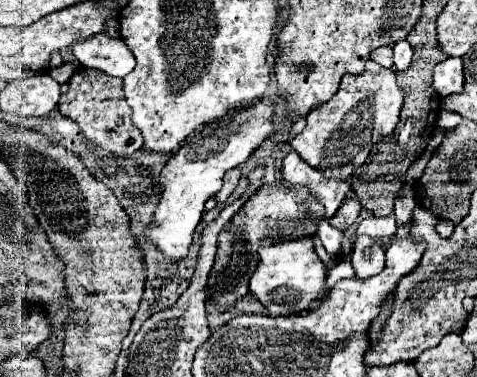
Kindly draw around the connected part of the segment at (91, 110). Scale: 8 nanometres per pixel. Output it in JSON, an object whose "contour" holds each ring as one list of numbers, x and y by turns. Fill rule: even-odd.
{"contour":[[78,68,74,72,74,76,68,80,68,92,62,94,62,98,58,102,58,110,62,116,78,122,84,136,92,144,96,144,112,154,128,156,128,154,140,150,144,144,140,130,132,124,132,108,126,104,122,80,106,76,100,70]]}

